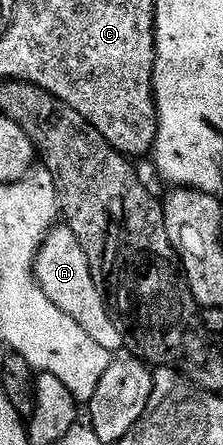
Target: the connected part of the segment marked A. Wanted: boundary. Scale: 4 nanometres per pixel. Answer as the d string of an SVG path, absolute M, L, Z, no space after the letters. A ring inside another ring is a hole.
M66 224L56 225L47 234L47 239L39 248L39 254L35 258L35 278L39 287L65 312L65 316L71 316L91 339L97 340L101 348L112 352L119 352L124 349L121 332L117 332L117 323L111 319L111 313L107 311L107 304L103 301L103 293L97 288L97 284L91 275L89 260L77 244L77 236ZM119 350L119 351L118 351Z

